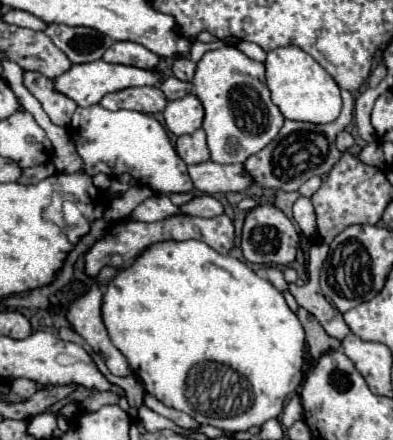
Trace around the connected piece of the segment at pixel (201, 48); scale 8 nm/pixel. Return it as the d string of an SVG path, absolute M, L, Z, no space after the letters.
M218 40L212 43L202 43L196 41L195 43L193 43L192 48L190 50L190 59L193 62L197 63L202 58L202 55L206 53L206 51L214 50L223 46L225 46L223 40Z

